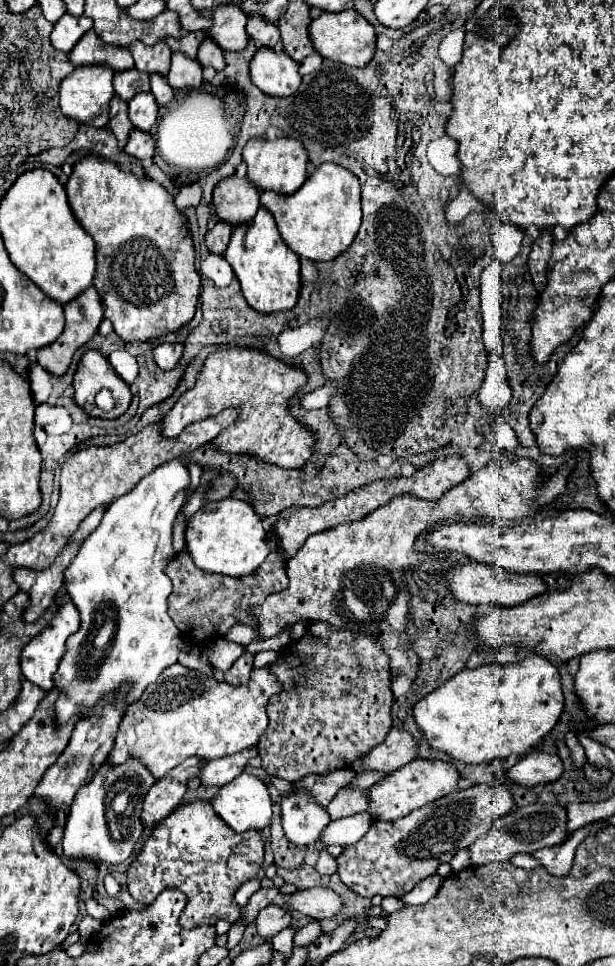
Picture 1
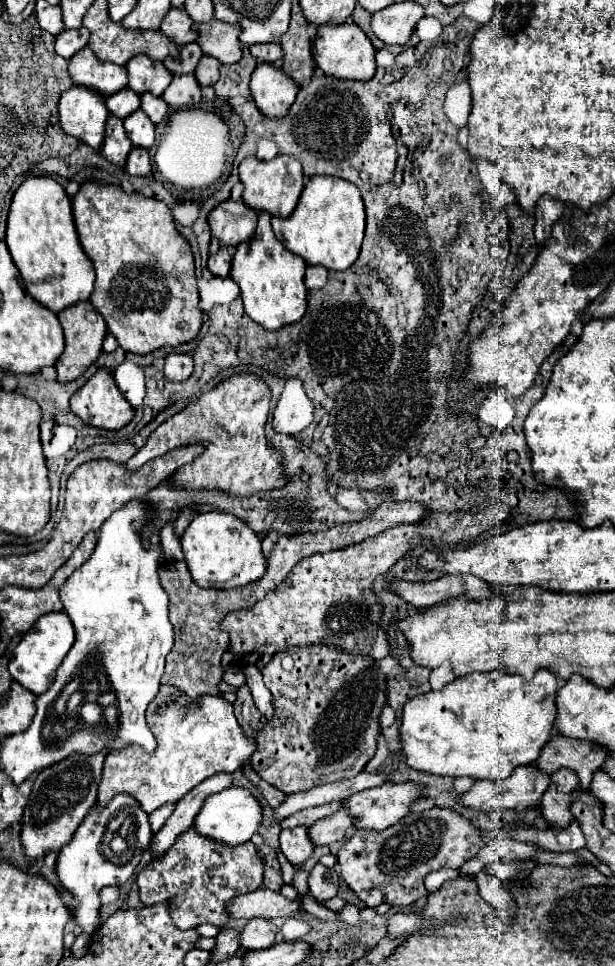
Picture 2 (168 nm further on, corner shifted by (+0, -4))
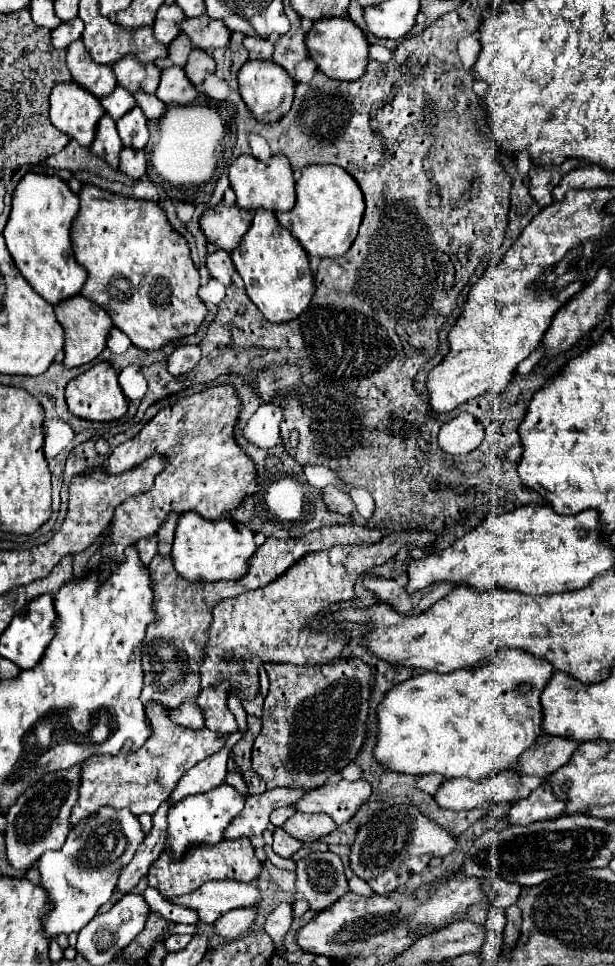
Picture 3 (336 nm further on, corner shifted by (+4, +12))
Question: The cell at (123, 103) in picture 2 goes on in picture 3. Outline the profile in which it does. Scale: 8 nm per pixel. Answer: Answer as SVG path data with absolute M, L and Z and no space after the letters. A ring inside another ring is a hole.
M115 86L115 90L111 94L107 94L107 96L103 96L99 102L101 102L101 106L105 108L105 112L113 120L121 118L125 112L129 112L129 108L135 106L133 94L129 90L125 90L125 88L119 88L119 86Z

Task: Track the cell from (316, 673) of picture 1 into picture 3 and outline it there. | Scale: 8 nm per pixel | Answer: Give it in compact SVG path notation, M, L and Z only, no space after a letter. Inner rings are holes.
M355 656L315 666L265 662L265 670L269 676L269 694L265 696L265 710L261 716L263 728L253 744L253 770L265 780L267 788L315 788L327 784L327 780L353 762L361 750L367 734L373 670Z

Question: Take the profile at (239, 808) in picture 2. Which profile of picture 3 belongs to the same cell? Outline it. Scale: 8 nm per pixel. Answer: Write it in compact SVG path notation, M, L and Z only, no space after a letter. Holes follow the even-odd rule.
M223 782L221 786L217 786L209 792L185 796L181 802L173 804L173 808L167 816L167 822L169 822L167 848L171 850L171 854L175 858L179 858L193 844L217 844L217 842L221 842L225 828L243 810L243 806L245 806L245 796L239 794L237 788L229 786L227 782Z

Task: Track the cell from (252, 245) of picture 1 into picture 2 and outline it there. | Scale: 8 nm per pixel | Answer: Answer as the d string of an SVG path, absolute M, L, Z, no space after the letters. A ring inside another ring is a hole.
M263 212L259 214L259 224L257 230L253 234L251 240L243 242L237 246L235 256L233 256L233 264L231 264L231 278L239 284L241 288L241 298L245 304L245 312L251 320L255 320L257 324L261 324L265 330L279 330L283 326L289 326L293 322L299 322L307 310L307 288L305 288L305 270L307 264L305 260L301 260L299 256L293 256L293 252L289 252L273 234L271 230L271 214Z

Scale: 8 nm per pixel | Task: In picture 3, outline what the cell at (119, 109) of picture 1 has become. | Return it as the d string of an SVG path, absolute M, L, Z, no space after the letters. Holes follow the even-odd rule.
M103 114L103 118L99 120L99 126L97 126L97 132L95 132L95 140L91 144L91 152L97 154L99 158L105 158L109 162L109 166L117 168L121 148L123 148L123 144L117 134L115 120L109 114Z

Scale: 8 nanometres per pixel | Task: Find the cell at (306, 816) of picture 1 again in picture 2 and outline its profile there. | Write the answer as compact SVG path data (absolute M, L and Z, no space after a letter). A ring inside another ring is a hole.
M305 826L283 830L281 836L279 836L279 842L281 842L281 852L285 854L285 858L293 866L301 866L313 854L313 848L315 848L309 842L309 836L307 836L307 828Z

